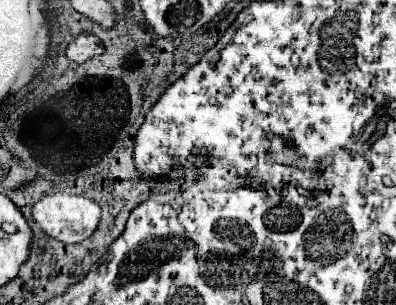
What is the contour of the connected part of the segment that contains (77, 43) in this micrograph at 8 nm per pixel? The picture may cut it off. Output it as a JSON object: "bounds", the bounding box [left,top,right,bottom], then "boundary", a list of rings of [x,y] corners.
{"bounds":[66,34,104,64],"boundary":[[[94,34],[76,36],[74,42],[66,50],[66,56],[76,64],[84,64],[86,60],[90,60],[94,56],[100,56],[100,54],[104,54],[104,46]]]}

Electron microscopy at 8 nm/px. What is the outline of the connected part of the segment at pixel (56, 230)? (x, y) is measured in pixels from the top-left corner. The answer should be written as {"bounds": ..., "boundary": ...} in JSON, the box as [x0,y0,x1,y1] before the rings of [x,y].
{"bounds":[34,194,100,244],"boundary":[[[52,194],[34,206],[34,220],[48,236],[64,244],[78,244],[98,228],[100,212],[100,204],[82,194]]]}

